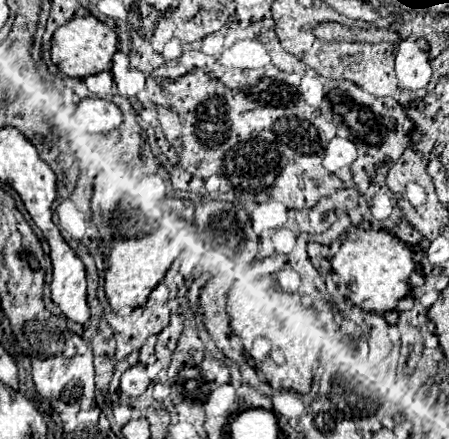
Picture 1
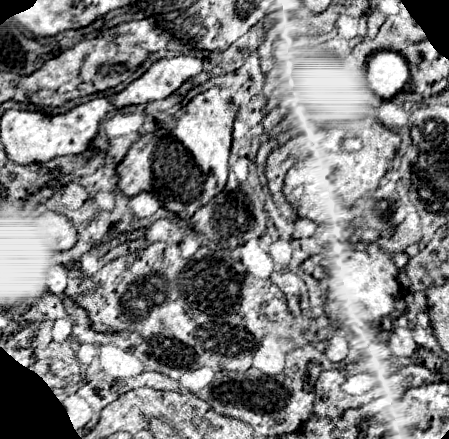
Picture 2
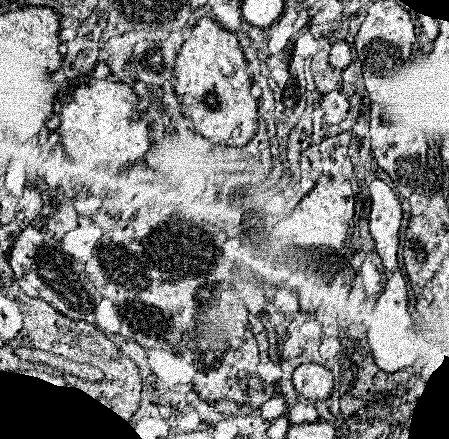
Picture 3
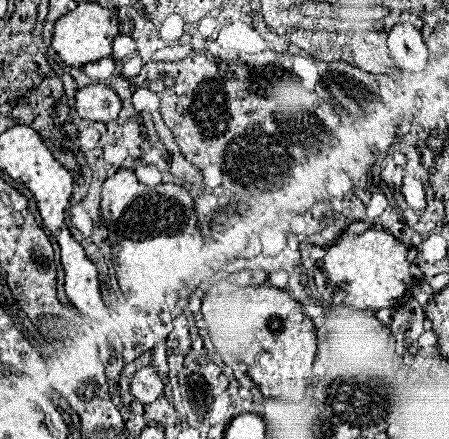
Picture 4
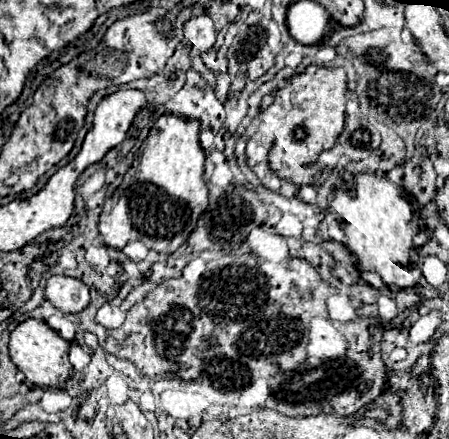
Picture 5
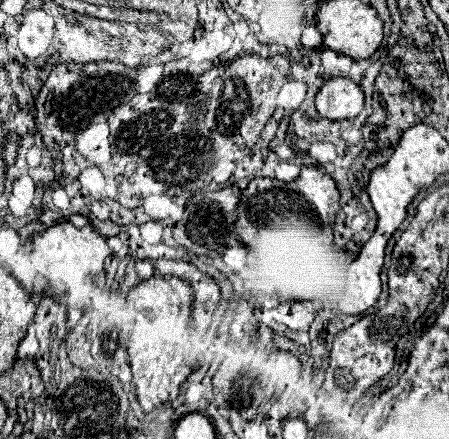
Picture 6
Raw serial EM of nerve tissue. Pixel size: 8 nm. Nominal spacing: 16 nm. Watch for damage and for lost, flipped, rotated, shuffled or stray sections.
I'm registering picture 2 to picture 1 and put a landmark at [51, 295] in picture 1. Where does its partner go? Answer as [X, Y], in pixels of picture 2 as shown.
[155, 60]

